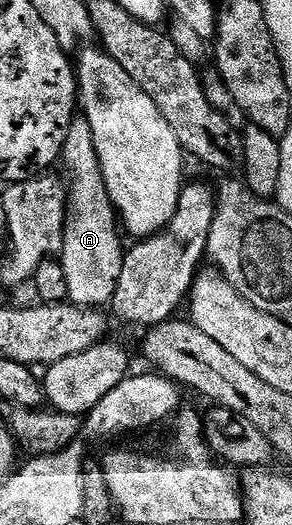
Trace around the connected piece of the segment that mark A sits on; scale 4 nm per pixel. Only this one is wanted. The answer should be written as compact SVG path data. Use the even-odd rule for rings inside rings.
M82 115L76 116L69 127L63 143L62 165L67 172L67 220L63 227L61 250L67 301L84 309L107 307L117 291L117 279L121 279L125 245L119 242L121 229L117 224L115 206L107 194L91 128Z

